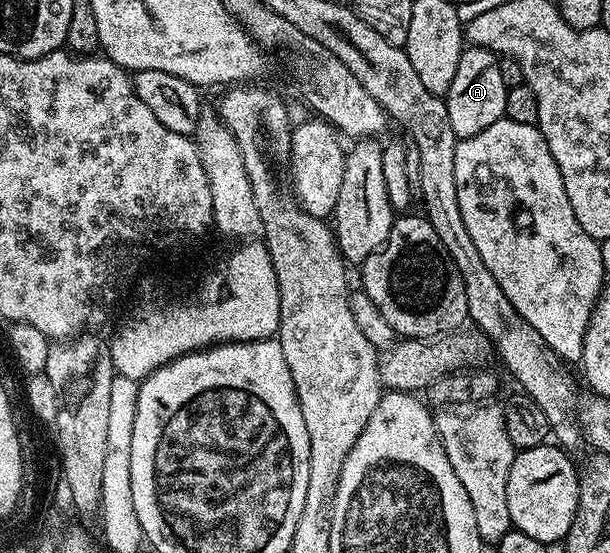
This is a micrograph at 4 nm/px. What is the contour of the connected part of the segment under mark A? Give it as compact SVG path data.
M479 46L466 47L458 60L450 88L445 95L449 124L456 139L471 138L505 116L505 96L508 88L503 84L497 56Z

